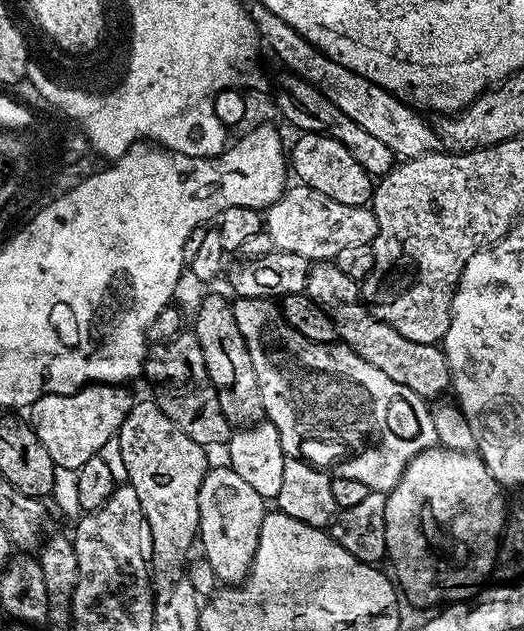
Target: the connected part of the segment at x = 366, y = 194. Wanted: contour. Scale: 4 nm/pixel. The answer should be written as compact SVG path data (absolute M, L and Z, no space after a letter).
M301 133L296 137L298 138L297 144L294 147L292 144L291 147L291 171L294 176L298 175L301 178L298 180L304 186L315 189L315 193L323 193L323 197L331 197L331 201L339 201L339 205L369 207L372 204L374 176L369 175L367 169L363 169L363 165L359 165L359 161L355 161L355 157L351 157L351 153L347 153L347 149L343 149L343 145L339 145L339 141L316 133Z

